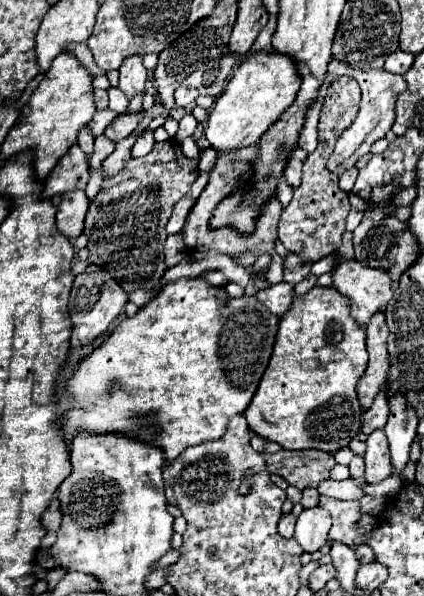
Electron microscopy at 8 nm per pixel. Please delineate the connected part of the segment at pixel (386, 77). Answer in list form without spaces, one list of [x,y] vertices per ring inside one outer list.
[[[355,70],[355,80],[361,86],[363,98],[361,98],[361,108],[359,108],[359,116],[353,122],[353,126],[349,130],[345,130],[345,134],[337,140],[335,152],[327,162],[327,170],[341,176],[345,170],[353,168],[355,162],[365,156],[369,152],[369,148],[385,138],[385,134],[391,130],[393,122],[395,122],[395,100],[397,96],[407,88],[407,82],[403,76],[399,74],[391,74],[387,70]]]

